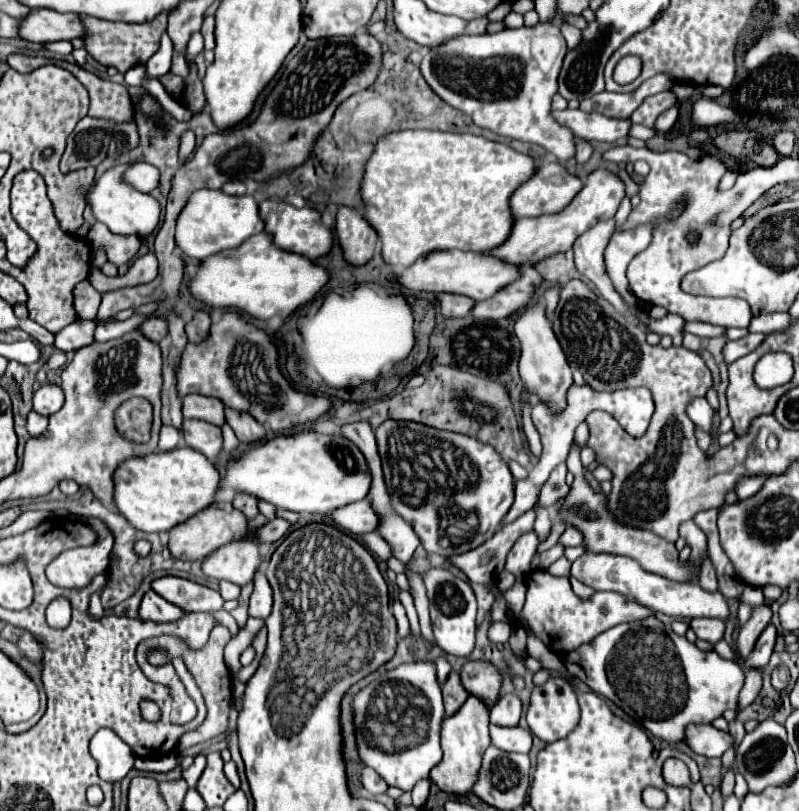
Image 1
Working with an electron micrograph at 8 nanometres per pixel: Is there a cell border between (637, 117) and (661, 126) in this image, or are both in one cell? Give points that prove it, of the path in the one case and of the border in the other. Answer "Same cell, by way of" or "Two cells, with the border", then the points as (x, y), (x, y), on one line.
Two cells, with the border (654, 127), (655, 121), (658, 119), (658, 116), (662, 114), (662, 112), (668, 111), (669, 109), (672, 109), (674, 106), (678, 106)

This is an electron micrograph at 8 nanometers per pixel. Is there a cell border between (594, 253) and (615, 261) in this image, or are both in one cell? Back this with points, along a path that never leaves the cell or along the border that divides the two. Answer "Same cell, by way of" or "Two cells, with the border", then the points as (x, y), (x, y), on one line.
Two cells, with the border (615, 231), (610, 243), (606, 246), (604, 254), (606, 270), (622, 298), (625, 298), (629, 305), (634, 306)

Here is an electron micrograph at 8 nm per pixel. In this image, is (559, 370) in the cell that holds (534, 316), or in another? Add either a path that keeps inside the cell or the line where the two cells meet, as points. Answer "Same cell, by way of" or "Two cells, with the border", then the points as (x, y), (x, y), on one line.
Same cell, by way of (546, 343)

